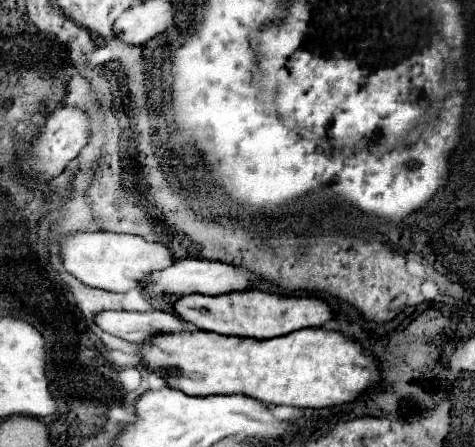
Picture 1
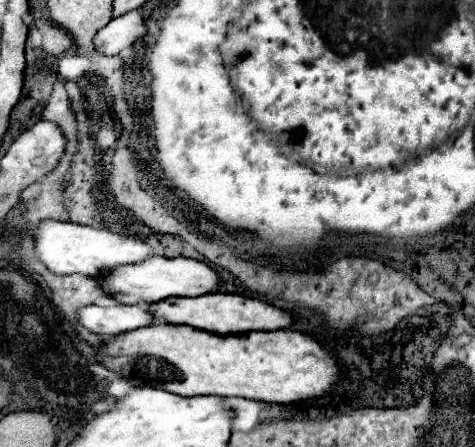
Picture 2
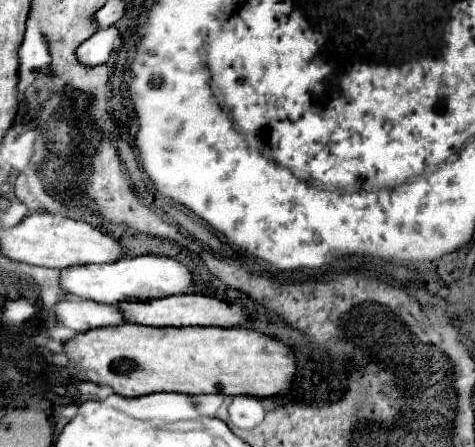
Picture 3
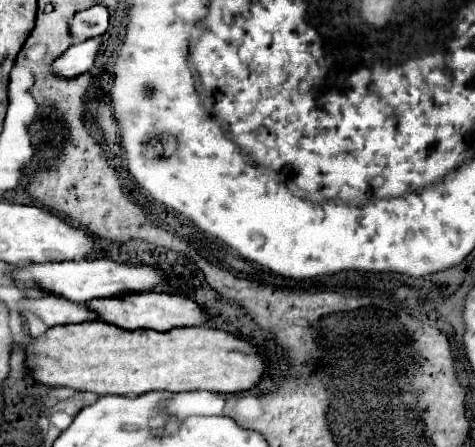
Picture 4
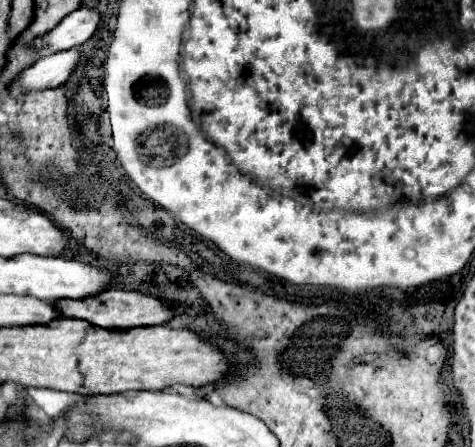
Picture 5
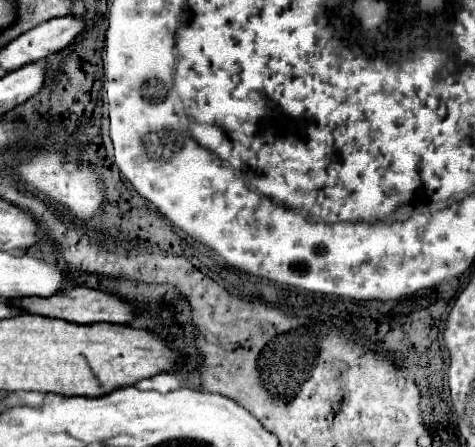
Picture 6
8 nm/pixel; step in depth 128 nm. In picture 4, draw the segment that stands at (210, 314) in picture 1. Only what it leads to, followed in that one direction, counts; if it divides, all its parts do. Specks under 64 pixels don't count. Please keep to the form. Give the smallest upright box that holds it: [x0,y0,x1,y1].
[86,290,206,332]

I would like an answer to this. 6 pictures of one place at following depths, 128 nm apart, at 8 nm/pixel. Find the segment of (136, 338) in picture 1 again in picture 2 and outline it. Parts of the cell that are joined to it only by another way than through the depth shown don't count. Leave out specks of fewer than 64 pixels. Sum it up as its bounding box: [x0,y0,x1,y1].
[78,304,152,336]

